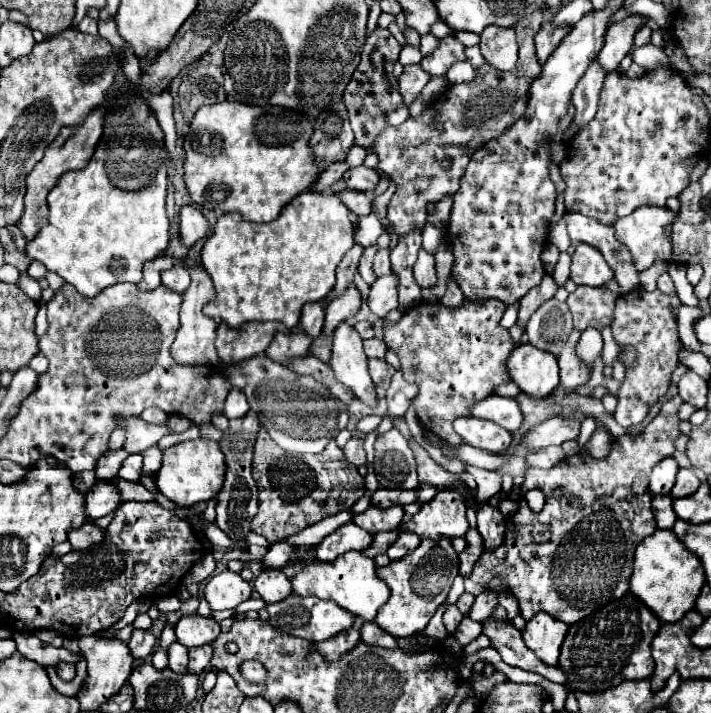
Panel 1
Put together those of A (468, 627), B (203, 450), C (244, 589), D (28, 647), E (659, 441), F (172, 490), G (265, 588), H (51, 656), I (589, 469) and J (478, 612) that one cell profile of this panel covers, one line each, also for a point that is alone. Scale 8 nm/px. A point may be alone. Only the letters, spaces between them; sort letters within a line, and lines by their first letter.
A
B F
C
D H
E I
G
J

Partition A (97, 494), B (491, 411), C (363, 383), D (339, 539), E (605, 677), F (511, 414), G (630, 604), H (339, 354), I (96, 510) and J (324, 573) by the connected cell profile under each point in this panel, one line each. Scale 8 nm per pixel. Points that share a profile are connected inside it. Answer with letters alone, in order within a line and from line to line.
A I
B F
C H
D
E G
J

